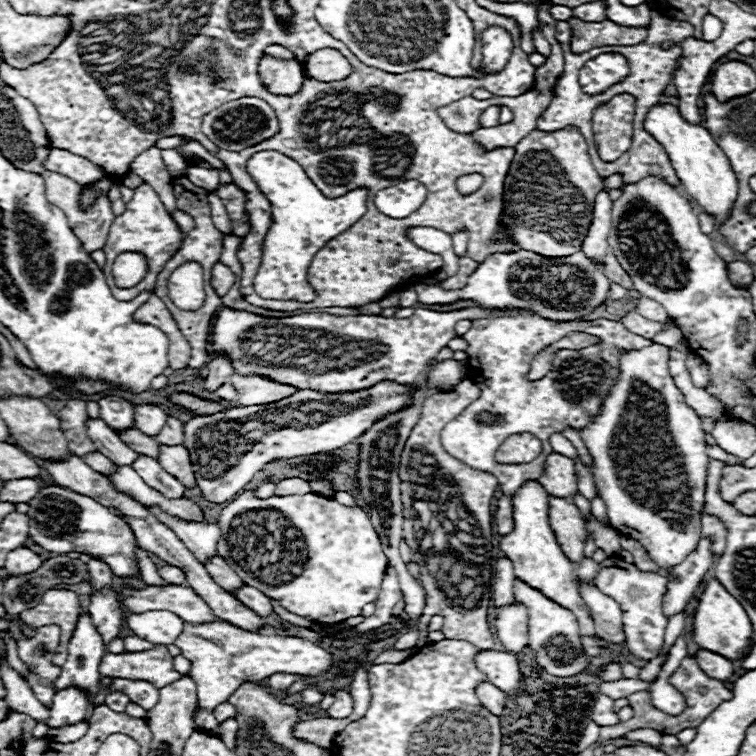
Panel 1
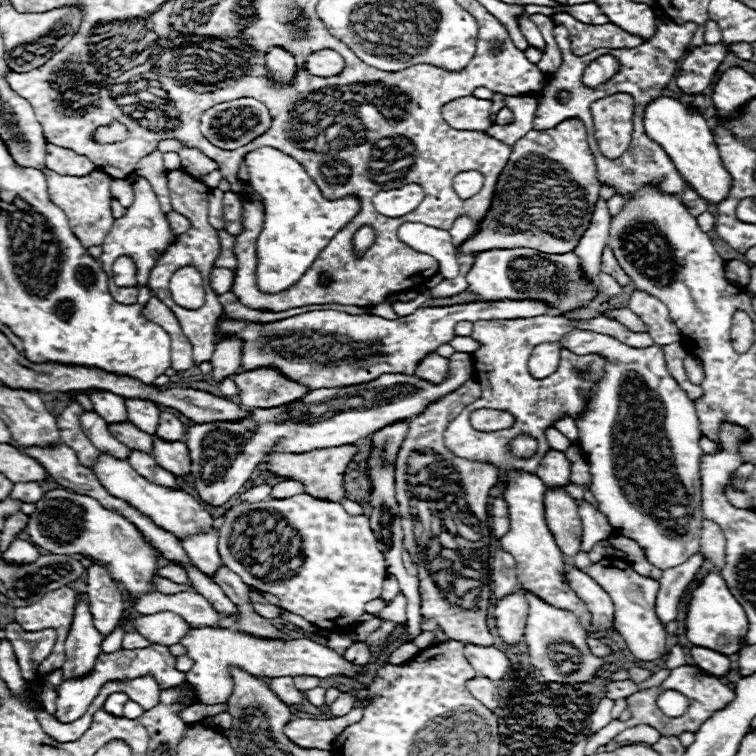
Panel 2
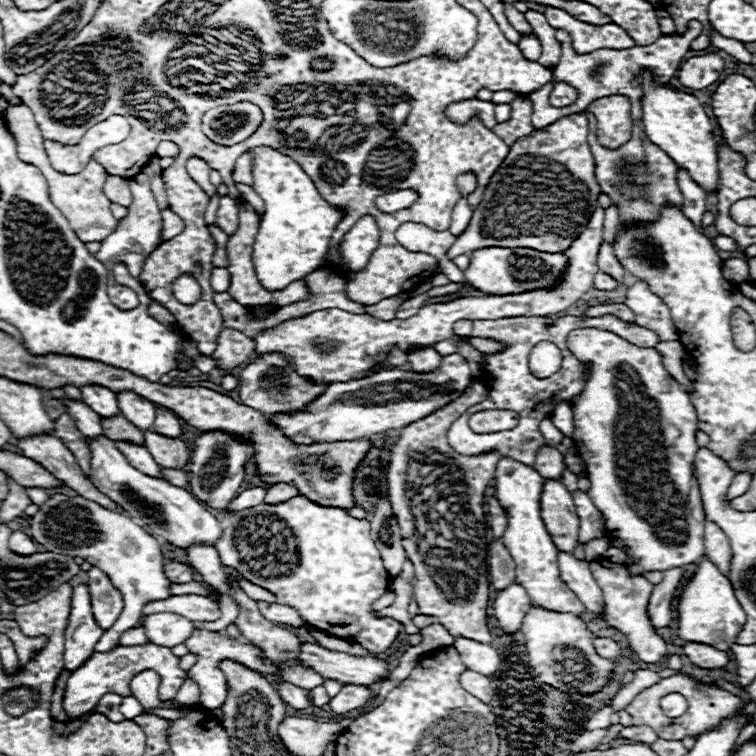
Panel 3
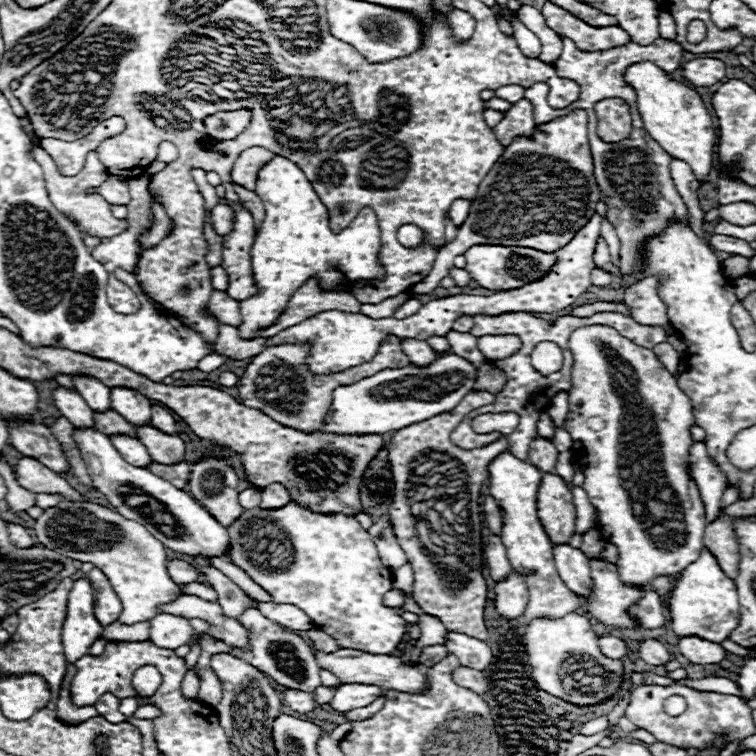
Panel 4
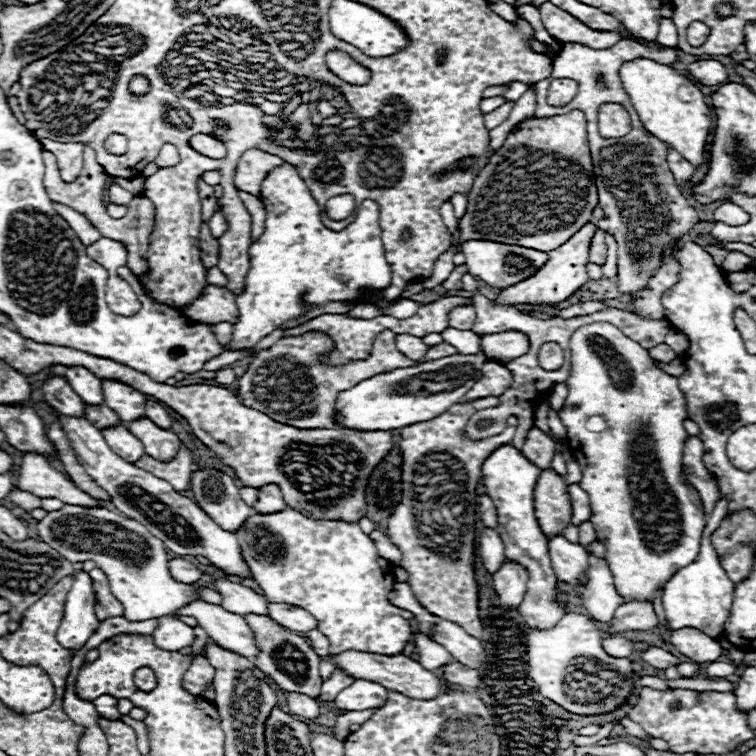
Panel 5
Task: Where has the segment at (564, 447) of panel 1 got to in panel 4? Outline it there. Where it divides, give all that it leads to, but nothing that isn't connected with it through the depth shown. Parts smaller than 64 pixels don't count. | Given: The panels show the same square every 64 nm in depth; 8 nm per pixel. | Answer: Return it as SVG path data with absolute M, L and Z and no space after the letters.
M546 411L540 414L538 434L540 434L540 436L546 436L546 440L552 440L552 438L554 438L554 424L552 424L552 420L550 420L550 416L546 414Z

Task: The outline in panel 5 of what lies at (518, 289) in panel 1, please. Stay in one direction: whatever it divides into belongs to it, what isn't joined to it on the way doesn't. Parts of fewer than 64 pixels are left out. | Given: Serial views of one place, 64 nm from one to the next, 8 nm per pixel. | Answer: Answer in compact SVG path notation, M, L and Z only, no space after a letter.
M470 240L464 244L462 252L466 256L466 266L474 268L474 276L492 288L514 286L526 280L528 276L534 276L534 272L538 272L538 268L542 268L548 260L546 252L534 252L532 248L498 244L498 242L488 242L488 240Z

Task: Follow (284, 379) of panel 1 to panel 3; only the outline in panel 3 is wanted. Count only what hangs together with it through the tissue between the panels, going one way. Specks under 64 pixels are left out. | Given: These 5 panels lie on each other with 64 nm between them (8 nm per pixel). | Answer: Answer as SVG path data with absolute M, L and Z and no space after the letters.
M598 206L594 210L594 216L590 218L590 224L584 228L582 236L578 236L574 244L570 246L570 250L564 252L570 258L570 266L564 272L564 280L556 290L532 290L532 292L510 294L510 296L458 298L446 304L426 304L418 310L416 316L410 316L406 320L398 320L398 318L378 320L368 314L350 314L338 308L318 310L302 318L288 320L286 324L266 330L258 336L252 336L254 356L250 356L250 362L254 362L258 356L268 354L268 352L282 352L282 356L286 356L286 360L294 364L300 376L310 376L314 384L334 384L334 382L346 382L346 380L356 380L356 378L360 380L378 372L374 370L374 366L386 362L388 358L386 352L390 352L392 346L402 348L402 352L408 352L410 348L434 346L436 342L450 340L452 324L458 320L498 320L506 316L558 314L592 288L594 276L598 272L598 250L604 242L602 228L604 228L604 208Z

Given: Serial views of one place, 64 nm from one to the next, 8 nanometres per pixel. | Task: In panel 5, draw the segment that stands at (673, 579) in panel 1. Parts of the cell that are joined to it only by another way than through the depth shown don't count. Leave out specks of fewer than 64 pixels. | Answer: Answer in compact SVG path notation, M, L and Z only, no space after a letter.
M628 602L616 610L610 622L610 632L620 630L652 630L658 626L658 616L652 602Z

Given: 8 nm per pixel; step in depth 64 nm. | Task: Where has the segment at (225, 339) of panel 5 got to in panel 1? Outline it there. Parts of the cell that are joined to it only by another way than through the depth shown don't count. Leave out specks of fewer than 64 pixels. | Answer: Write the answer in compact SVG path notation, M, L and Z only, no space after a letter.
M214 356L208 366L210 366L210 376L202 382L202 388L208 390L208 392L218 390L218 388L220 388L222 384L226 384L226 382L230 380L230 376L234 374L234 368L232 368L230 360L224 358L224 356Z

